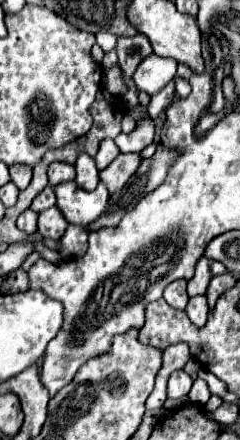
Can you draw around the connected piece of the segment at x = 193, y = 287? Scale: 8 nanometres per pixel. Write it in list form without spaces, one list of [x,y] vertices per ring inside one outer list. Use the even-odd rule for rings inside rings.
[[[202,257],[196,263],[196,275],[188,281],[188,295],[190,297],[194,297],[194,295],[206,295],[210,277],[212,277],[212,273],[210,273],[210,259]]]

